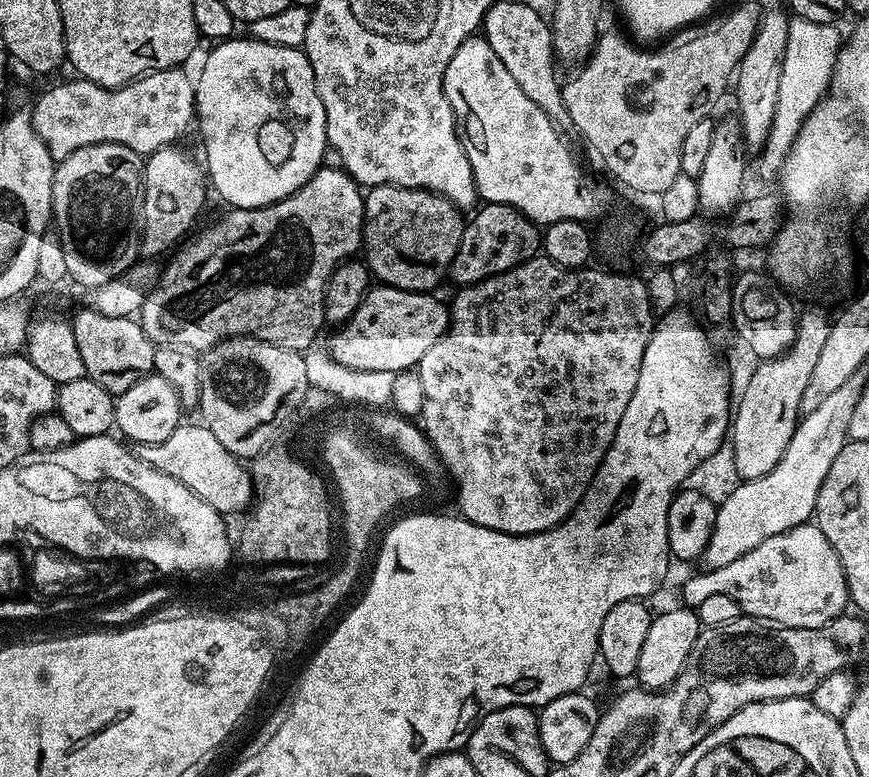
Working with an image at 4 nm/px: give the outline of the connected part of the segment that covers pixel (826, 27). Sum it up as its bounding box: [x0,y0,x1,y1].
[759,18,842,177]

